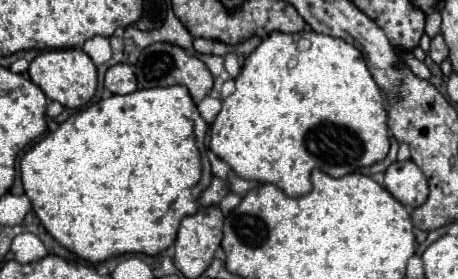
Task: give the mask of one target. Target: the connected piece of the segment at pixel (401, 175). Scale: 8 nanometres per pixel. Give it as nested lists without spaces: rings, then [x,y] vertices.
[[[394,161],[384,175],[384,187],[402,205],[420,207],[428,199],[428,181],[414,161]]]

